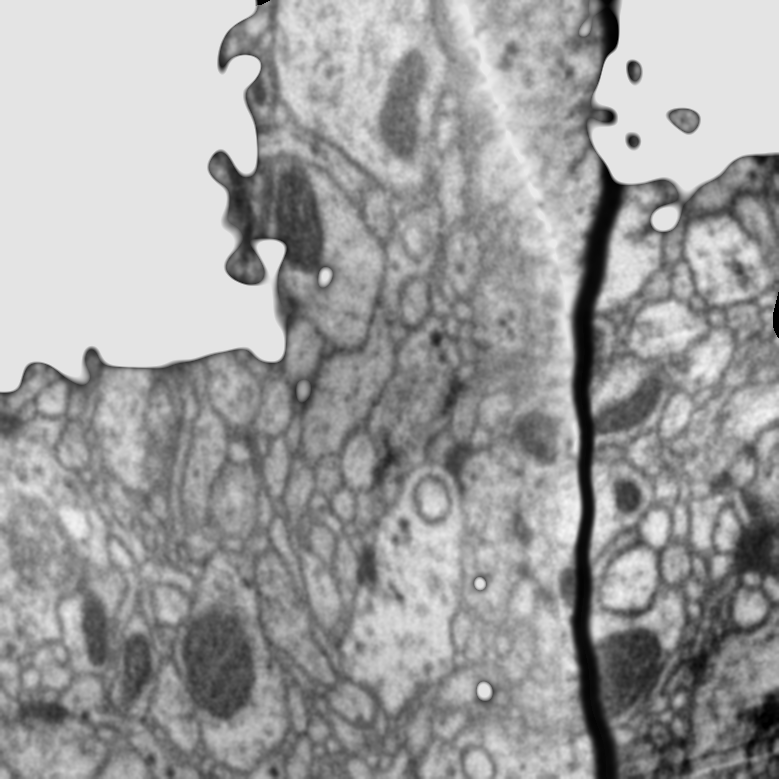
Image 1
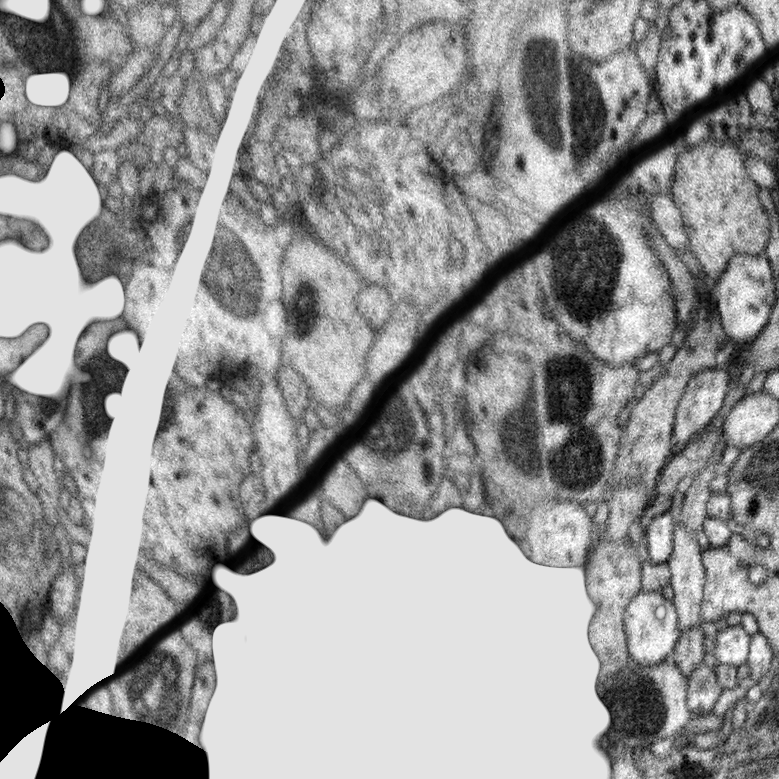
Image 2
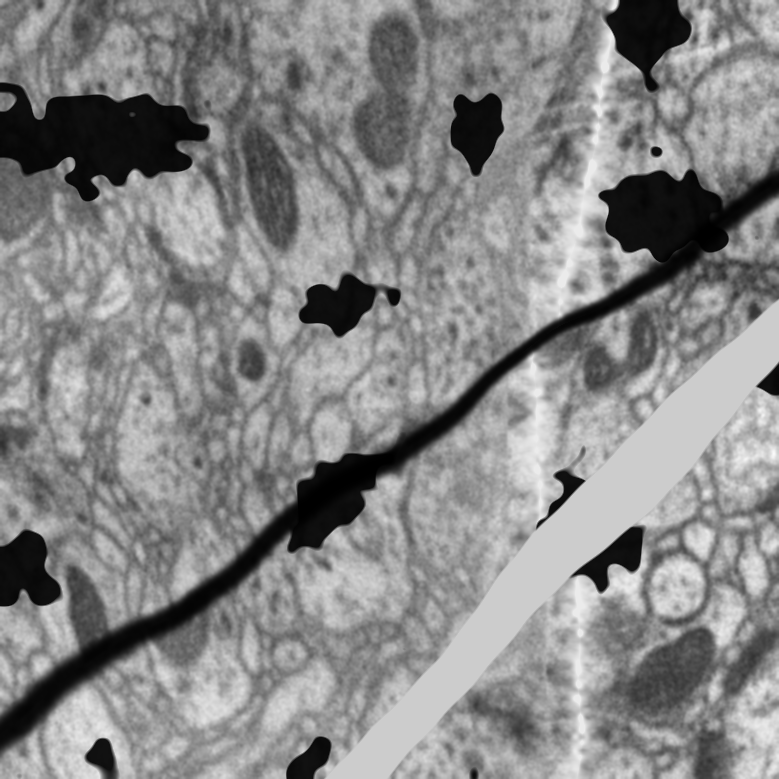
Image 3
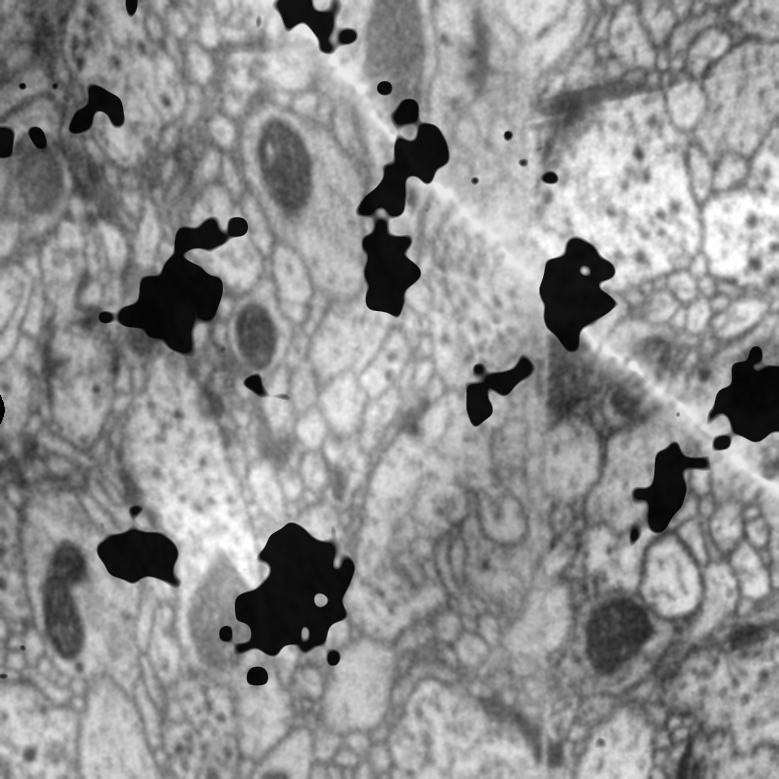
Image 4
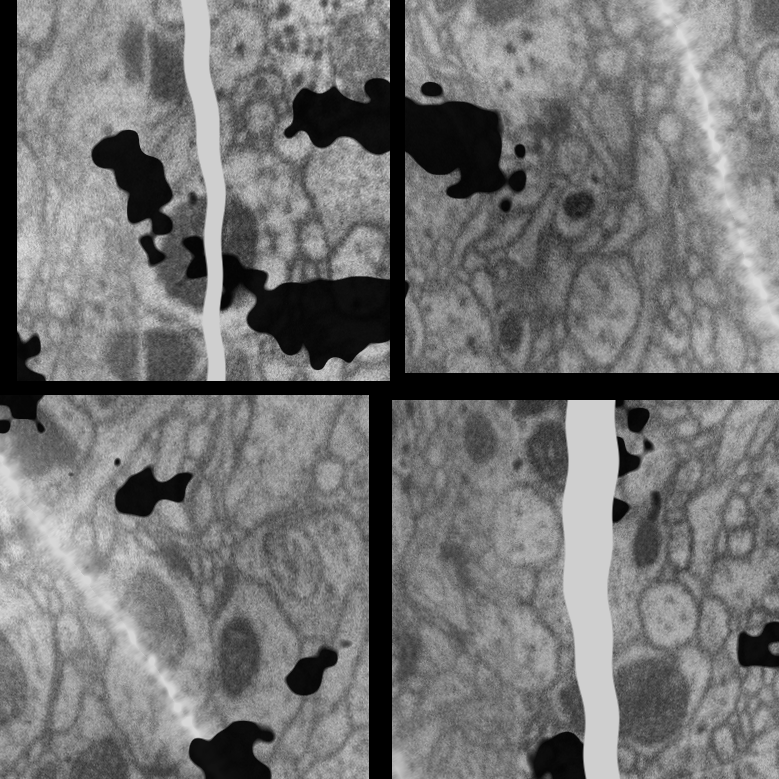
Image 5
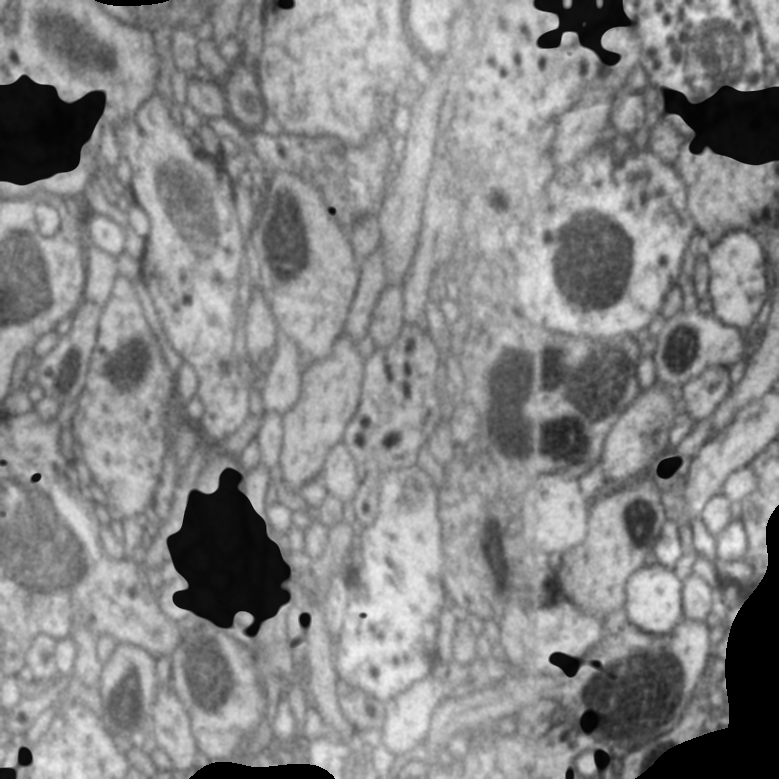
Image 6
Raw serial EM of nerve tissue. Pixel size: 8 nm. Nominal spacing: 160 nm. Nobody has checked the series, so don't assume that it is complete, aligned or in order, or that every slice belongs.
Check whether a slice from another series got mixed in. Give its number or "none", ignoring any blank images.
none

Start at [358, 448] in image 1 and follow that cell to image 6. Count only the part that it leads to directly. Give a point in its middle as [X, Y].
[339, 474]

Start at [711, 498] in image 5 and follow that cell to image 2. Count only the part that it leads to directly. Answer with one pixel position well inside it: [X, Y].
[689, 577]

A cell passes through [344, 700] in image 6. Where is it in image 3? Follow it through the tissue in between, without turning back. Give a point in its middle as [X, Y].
[289, 655]

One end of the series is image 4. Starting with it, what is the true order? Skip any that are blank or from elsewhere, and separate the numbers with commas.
4, 3, 1, 6, 5, 2

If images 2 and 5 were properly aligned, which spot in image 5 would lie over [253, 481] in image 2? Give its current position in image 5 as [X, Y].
[608, 61]

